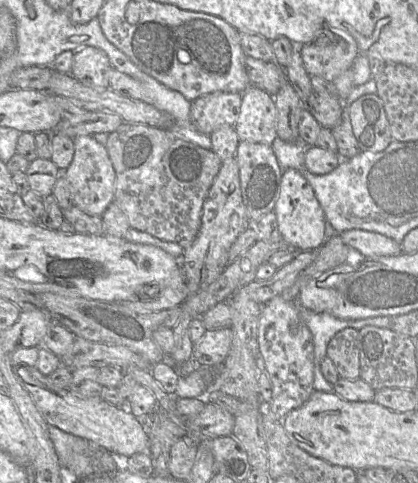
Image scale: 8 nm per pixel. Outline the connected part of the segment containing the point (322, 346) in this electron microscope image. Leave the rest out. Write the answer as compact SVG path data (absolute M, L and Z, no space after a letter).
M301 308L299 311L307 327L311 331L314 342L314 380L313 387L316 391L332 392L333 385L328 382L321 371L321 361L327 356L327 346L333 336L345 328L360 330L365 326L376 326L388 328L391 325L392 317L376 316L365 319L344 320L332 316L329 313L316 313Z

